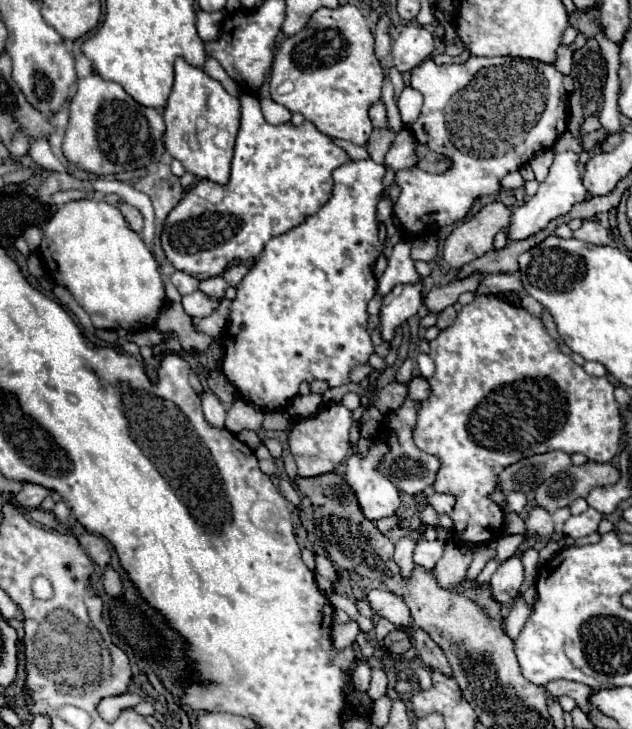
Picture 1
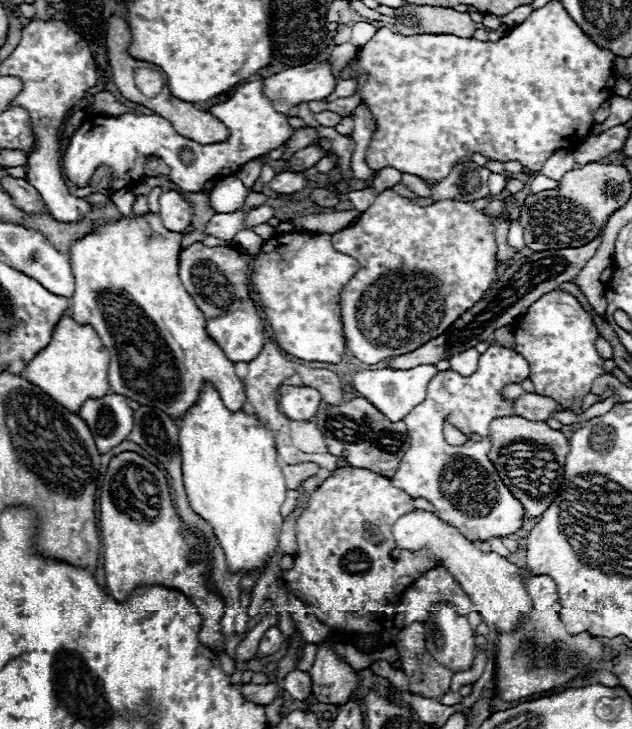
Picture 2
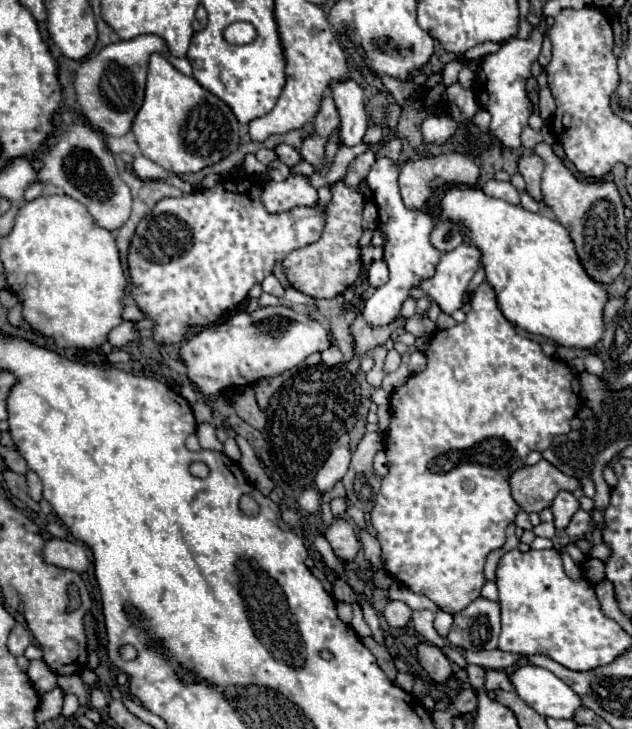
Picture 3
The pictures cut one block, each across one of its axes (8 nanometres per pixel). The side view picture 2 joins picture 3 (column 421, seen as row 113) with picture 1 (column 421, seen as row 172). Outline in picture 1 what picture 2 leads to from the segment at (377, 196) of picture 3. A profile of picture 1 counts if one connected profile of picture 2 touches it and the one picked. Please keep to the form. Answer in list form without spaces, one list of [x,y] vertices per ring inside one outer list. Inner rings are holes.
[[[472,56],[464,64],[436,64],[428,58],[412,70],[410,86],[420,90],[424,96],[420,118],[412,126],[416,140],[420,144],[426,144],[434,152],[448,156],[454,166],[442,176],[414,168],[396,172],[396,182],[400,184],[402,194],[398,198],[398,204],[394,206],[394,214],[400,218],[404,234],[408,236],[418,236],[426,232],[428,224],[446,226],[464,220],[474,200],[484,196],[496,196],[502,188],[500,180],[508,172],[520,170],[526,162],[534,158],[536,152],[550,150],[556,140],[568,130],[568,92],[564,90],[564,76],[554,68],[554,64],[510,56]]]

